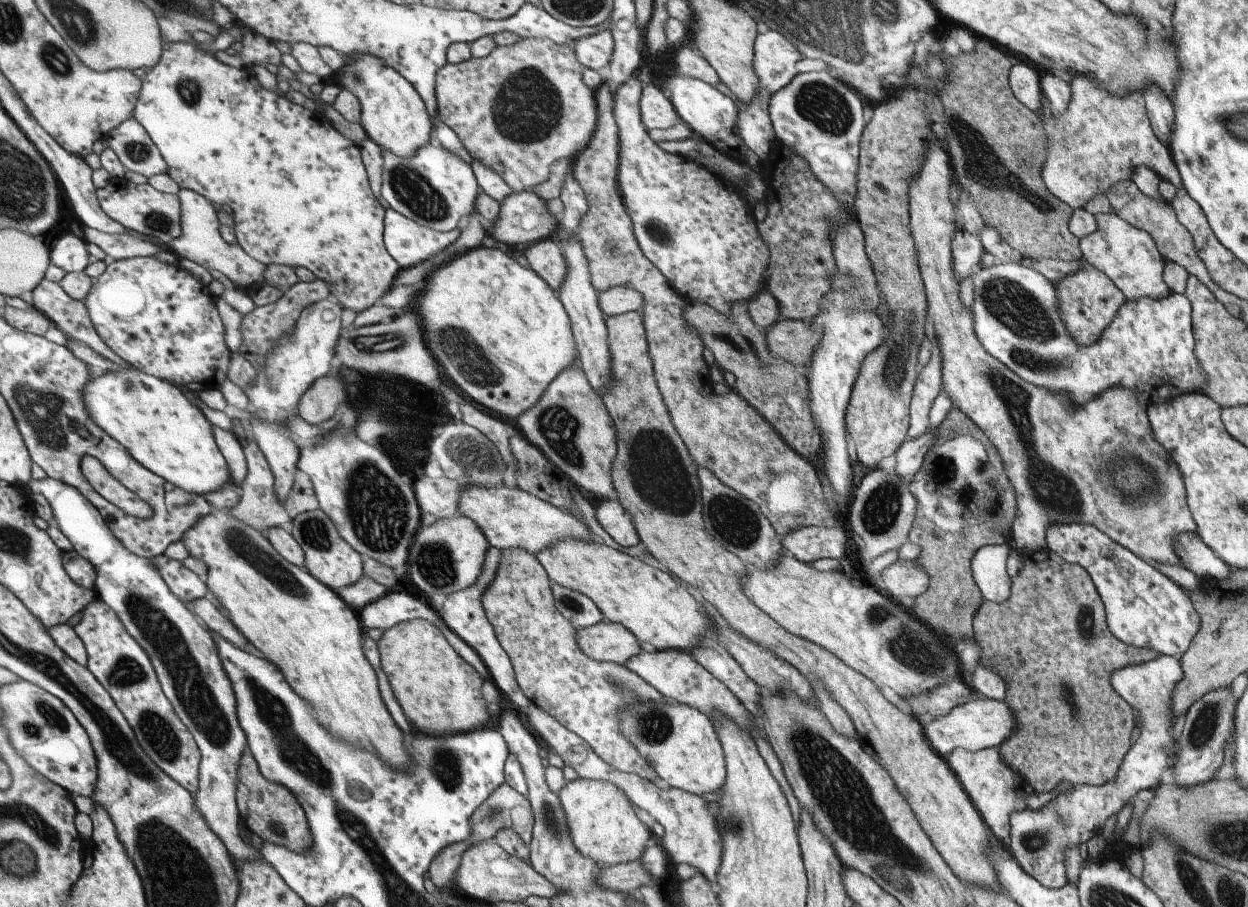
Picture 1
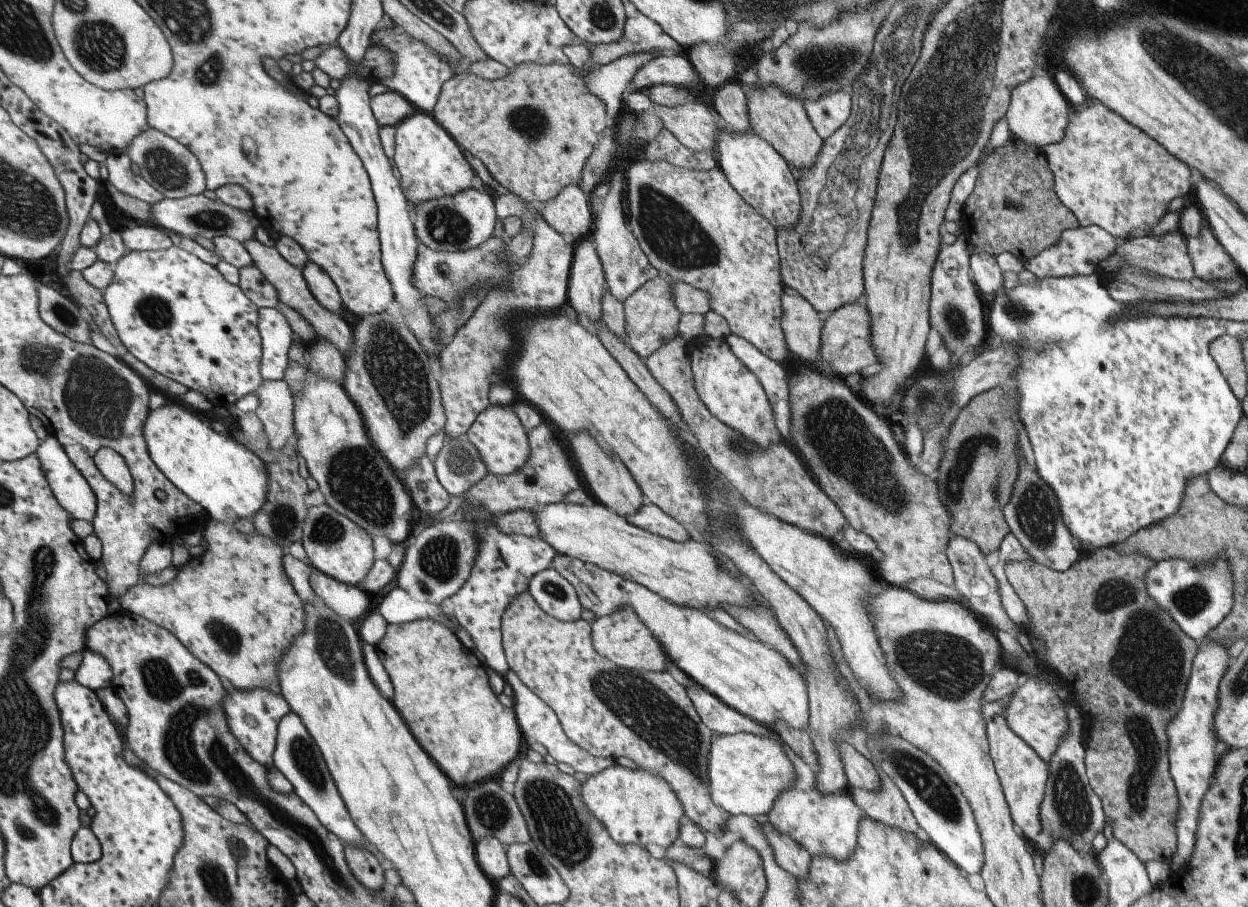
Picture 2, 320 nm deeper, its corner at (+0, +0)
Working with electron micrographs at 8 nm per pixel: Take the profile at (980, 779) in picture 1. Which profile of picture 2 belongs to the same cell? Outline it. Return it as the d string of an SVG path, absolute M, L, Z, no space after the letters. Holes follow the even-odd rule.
M987 701L982 703L982 719L985 723L988 751L994 771L1001 785L1012 823L1016 830L1031 844L1041 830L1040 804L1048 771L1037 753L1021 740L1010 728L1003 716L1007 702Z

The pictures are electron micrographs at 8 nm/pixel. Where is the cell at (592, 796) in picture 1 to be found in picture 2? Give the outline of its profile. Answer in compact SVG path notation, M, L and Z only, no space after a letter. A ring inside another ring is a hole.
M616 765L591 775L582 783L581 792L586 807L593 813L594 818L606 828L610 838L617 844L636 844L642 847L647 844L657 844L661 848L667 848L678 838L679 818L683 816L684 810L671 787L661 780L658 774L639 767L629 769Z

